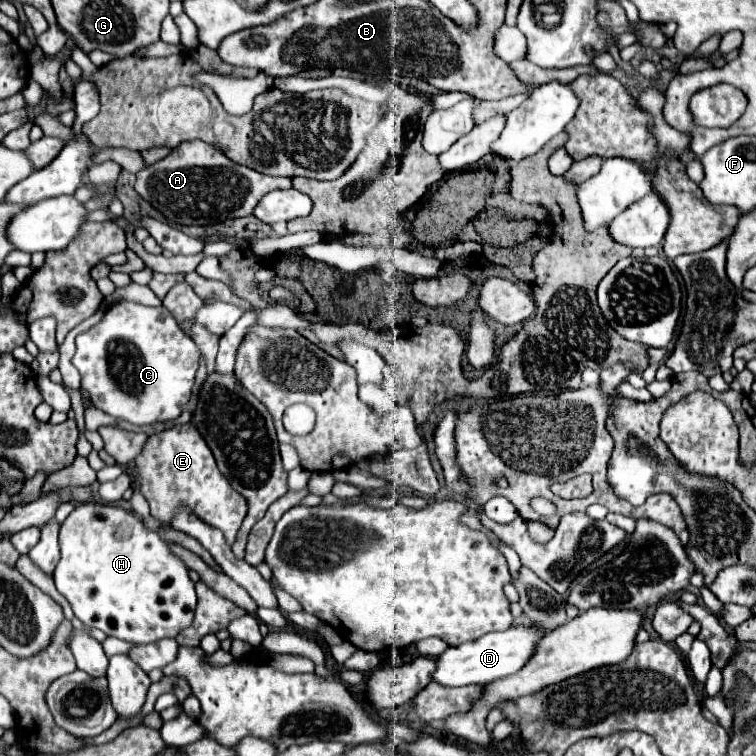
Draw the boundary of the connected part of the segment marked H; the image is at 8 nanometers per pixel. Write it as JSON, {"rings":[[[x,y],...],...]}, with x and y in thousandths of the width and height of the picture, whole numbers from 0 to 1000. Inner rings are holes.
{"rings":[[[108,665],[108,668],[101,668],[98,676],[87,684],[87,689],[79,694],[79,734],[82,737],[79,737],[79,742],[74,747],[74,755],[71,755],[74,779],[93,795],[98,813],[116,832],[127,829],[127,832],[138,835],[140,840],[164,845],[169,851],[204,851],[204,848],[217,845],[217,843],[233,843],[241,832],[251,829],[251,824],[257,819],[257,806],[259,806],[259,782],[257,782],[254,766],[249,763],[249,750],[222,726],[220,716],[214,716],[204,702],[196,702],[172,676],[164,676],[159,671],[148,671],[148,668],[132,668],[132,665]]]}

